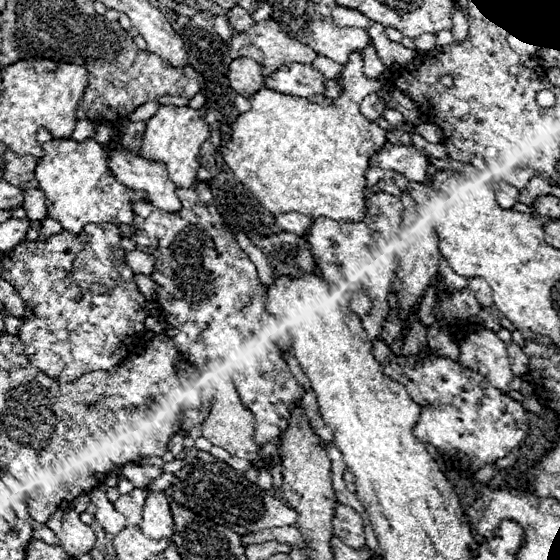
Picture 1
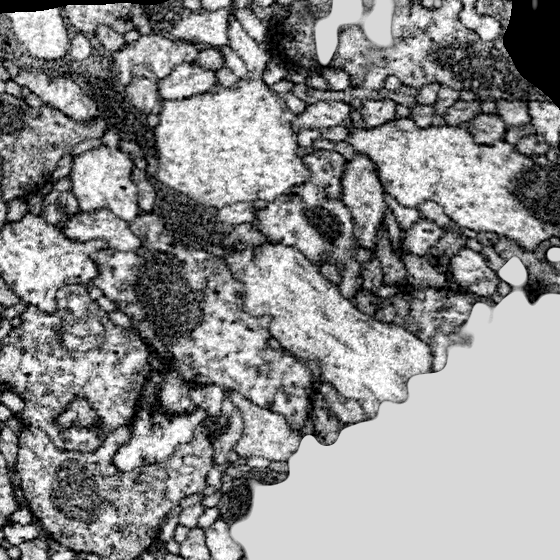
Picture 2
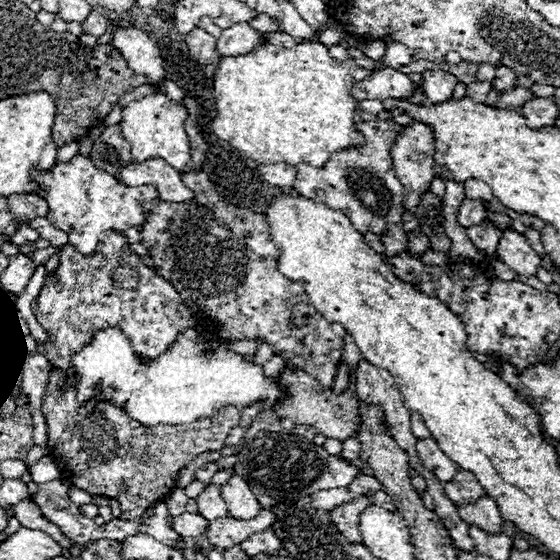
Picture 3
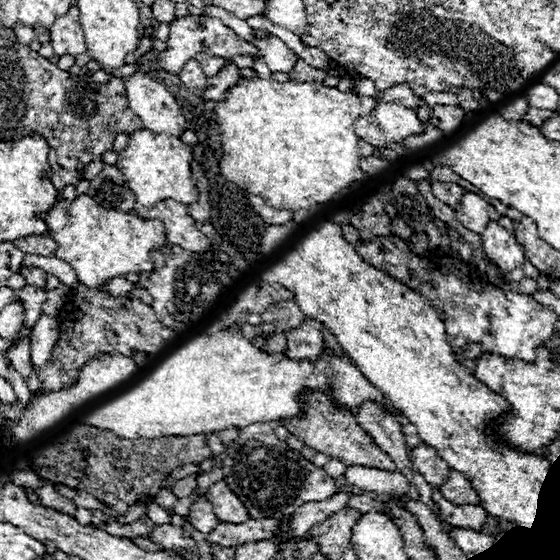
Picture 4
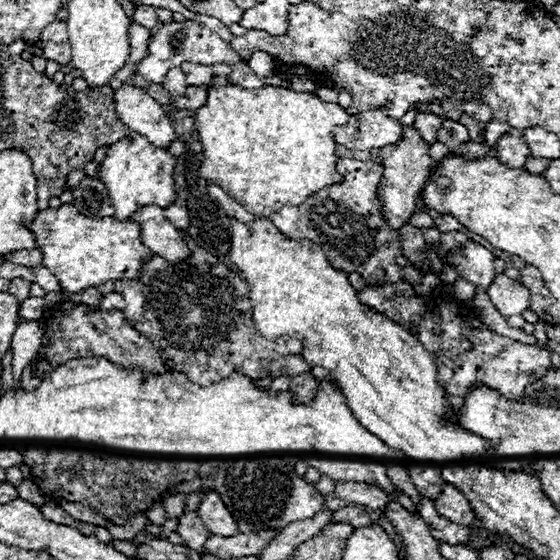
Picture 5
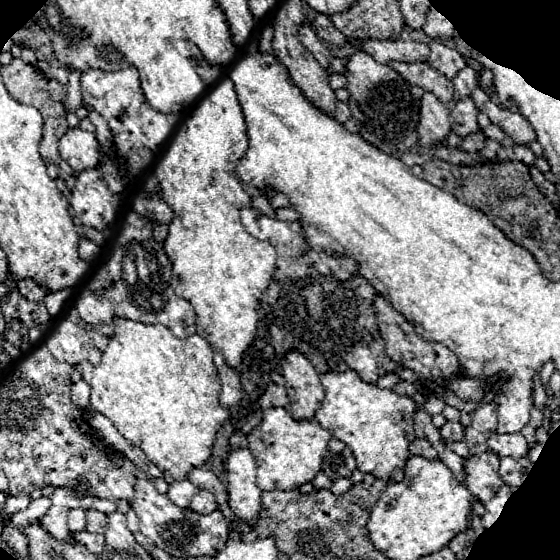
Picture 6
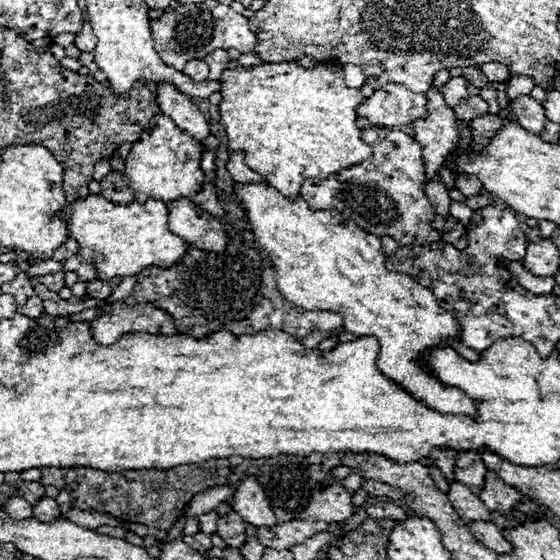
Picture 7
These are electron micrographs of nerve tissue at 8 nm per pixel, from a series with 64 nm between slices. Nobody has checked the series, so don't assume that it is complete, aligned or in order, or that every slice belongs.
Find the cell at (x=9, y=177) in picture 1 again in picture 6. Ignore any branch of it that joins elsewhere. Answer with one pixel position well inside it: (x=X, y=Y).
(x=421, y=446)

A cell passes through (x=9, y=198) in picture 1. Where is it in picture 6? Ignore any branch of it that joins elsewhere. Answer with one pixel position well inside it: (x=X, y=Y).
(x=449, y=430)

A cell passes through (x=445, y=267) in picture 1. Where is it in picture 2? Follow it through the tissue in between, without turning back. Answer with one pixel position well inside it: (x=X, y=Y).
(x=402, y=213)

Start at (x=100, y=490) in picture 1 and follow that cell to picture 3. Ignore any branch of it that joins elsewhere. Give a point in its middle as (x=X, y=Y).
(x=192, y=525)

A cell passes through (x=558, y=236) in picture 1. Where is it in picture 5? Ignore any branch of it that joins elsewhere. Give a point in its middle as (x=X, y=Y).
(x=511, y=150)

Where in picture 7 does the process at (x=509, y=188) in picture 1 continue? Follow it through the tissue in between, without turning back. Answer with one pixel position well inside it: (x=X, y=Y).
(x=473, y=106)

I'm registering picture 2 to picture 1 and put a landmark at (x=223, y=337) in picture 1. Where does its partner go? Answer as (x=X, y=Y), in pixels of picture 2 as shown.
(x=223, y=344)

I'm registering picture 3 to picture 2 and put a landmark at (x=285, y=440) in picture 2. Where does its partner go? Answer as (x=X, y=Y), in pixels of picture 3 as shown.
(x=312, y=404)

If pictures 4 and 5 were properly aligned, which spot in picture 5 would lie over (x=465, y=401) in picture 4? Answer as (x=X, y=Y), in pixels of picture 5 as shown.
(x=457, y=446)

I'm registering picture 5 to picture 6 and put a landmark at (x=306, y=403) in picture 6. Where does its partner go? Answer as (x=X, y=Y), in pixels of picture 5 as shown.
(x=150, y=227)

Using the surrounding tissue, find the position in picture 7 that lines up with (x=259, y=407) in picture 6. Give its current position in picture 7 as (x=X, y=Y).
(x=210, y=176)

